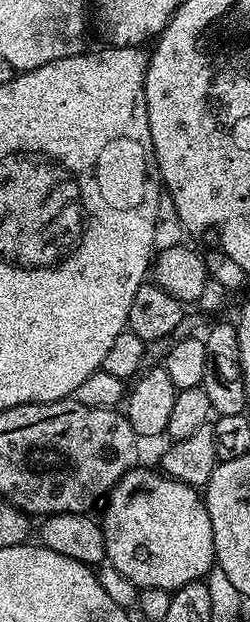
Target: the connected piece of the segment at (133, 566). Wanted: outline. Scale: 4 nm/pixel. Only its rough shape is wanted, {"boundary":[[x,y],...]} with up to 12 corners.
{"boundary":[[138,465],[106,497],[109,566],[173,593],[215,566],[195,488]]}

